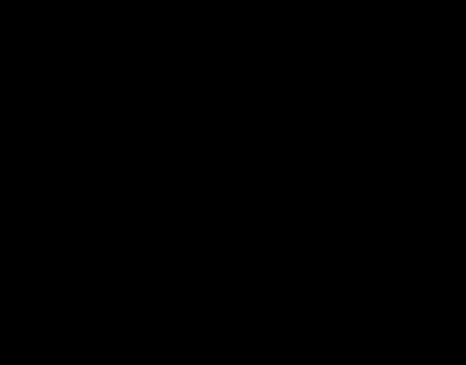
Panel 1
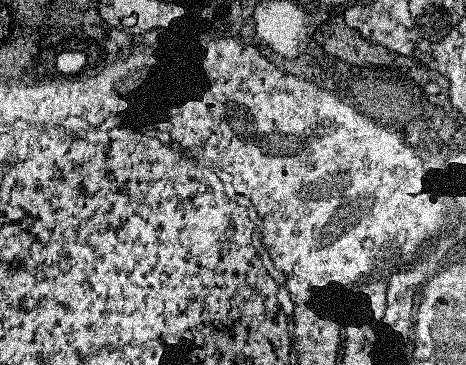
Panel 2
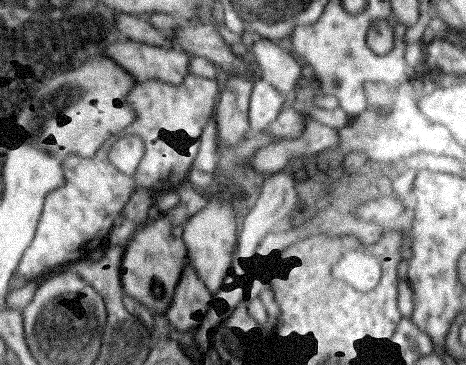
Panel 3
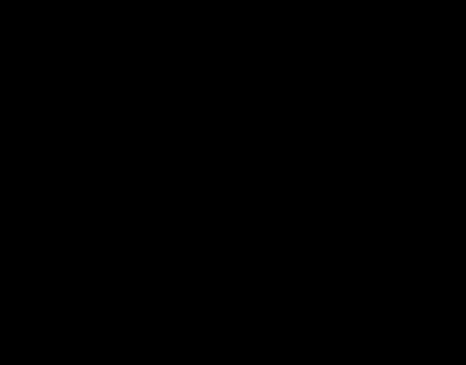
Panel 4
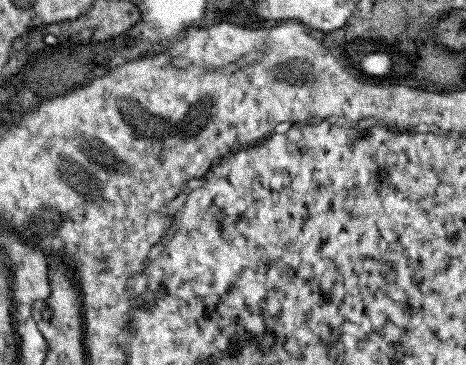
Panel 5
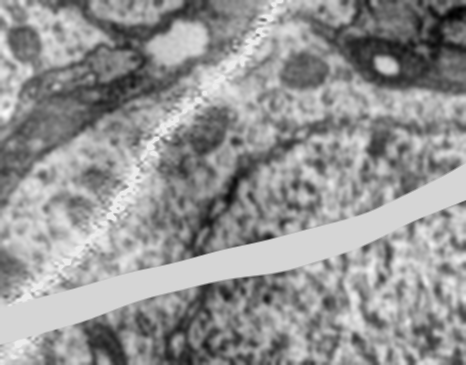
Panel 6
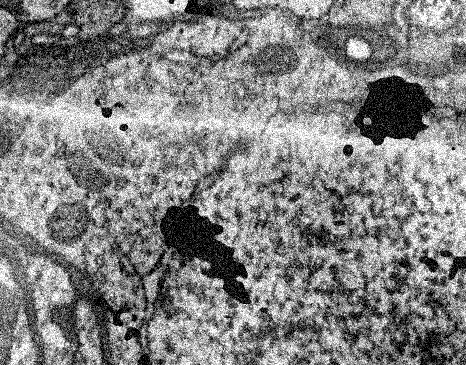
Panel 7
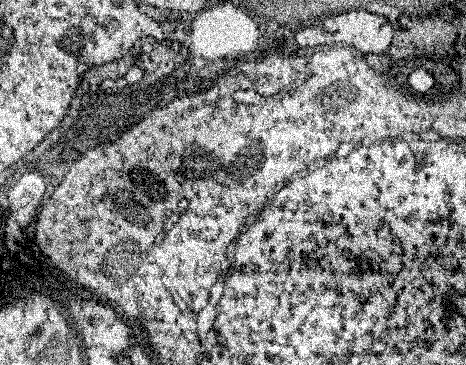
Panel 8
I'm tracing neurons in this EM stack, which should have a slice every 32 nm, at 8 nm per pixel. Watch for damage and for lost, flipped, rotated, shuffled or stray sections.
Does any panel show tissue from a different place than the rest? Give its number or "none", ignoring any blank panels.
3

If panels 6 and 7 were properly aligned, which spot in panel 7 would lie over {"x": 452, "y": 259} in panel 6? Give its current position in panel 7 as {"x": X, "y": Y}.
{"x": 435, "y": 206}

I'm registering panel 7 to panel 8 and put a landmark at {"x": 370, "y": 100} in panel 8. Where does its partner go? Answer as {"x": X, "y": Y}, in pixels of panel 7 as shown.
{"x": 303, "y": 65}

